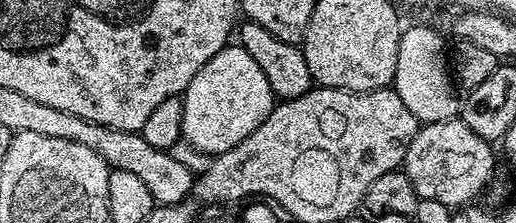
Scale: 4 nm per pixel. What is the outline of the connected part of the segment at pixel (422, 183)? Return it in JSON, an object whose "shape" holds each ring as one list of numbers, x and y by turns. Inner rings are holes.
{"shape":[[462,119,426,123,409,143,401,172,413,183,413,191,421,199,437,199,452,207,467,207,479,192,492,182,491,171,495,167,492,142,481,139,477,131,469,131]]}

